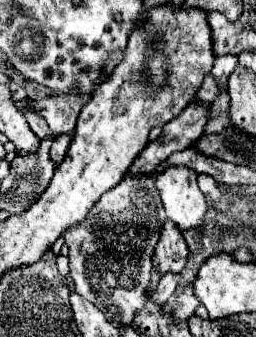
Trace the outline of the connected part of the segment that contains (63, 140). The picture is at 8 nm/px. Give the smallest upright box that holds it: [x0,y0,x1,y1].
[51,133,71,163]

